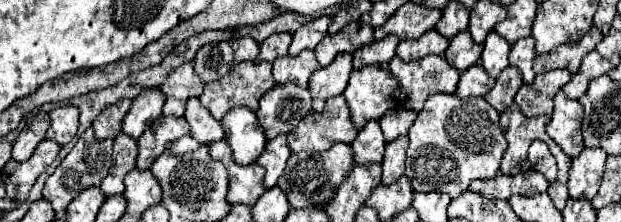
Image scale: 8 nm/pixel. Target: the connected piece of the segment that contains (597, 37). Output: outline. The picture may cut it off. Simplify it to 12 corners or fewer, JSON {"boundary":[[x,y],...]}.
{"boundary":[[597,27],[583,39],[539,55],[533,71],[567,69],[577,73],[581,59],[603,39]]}

